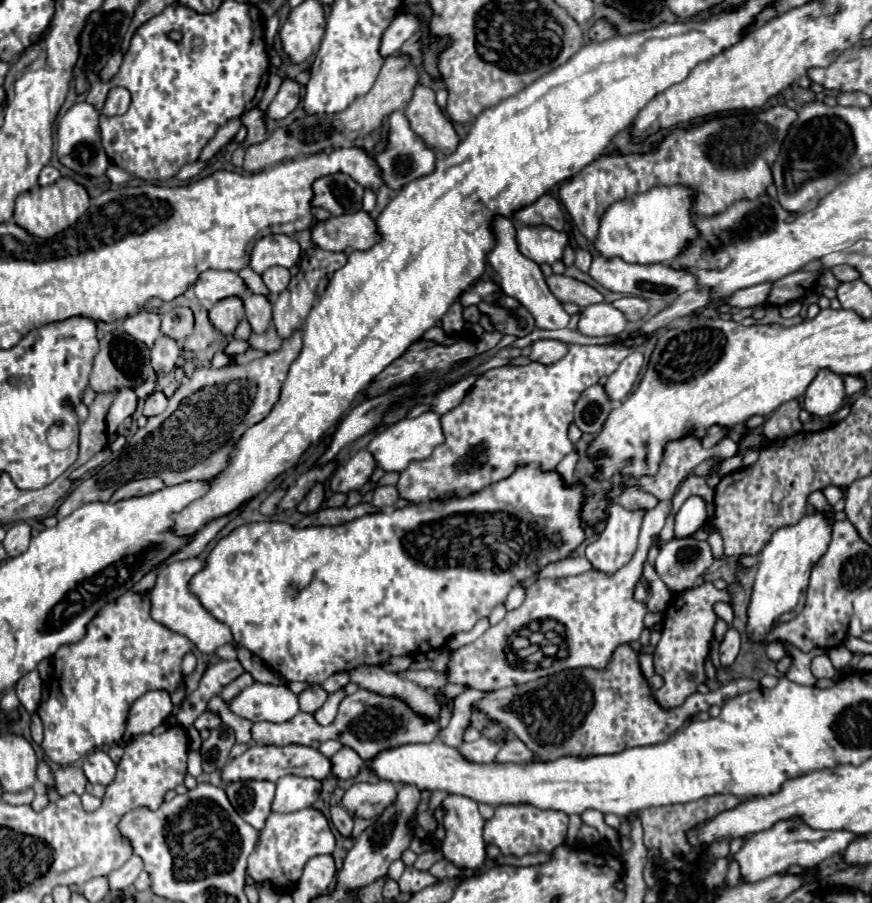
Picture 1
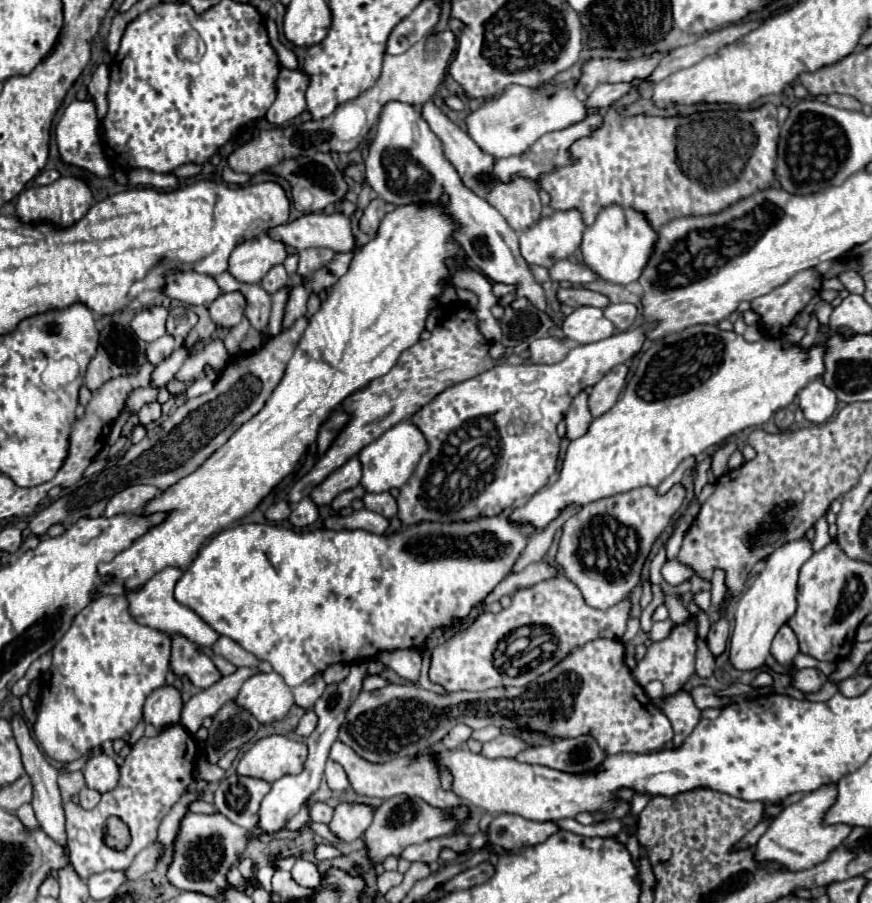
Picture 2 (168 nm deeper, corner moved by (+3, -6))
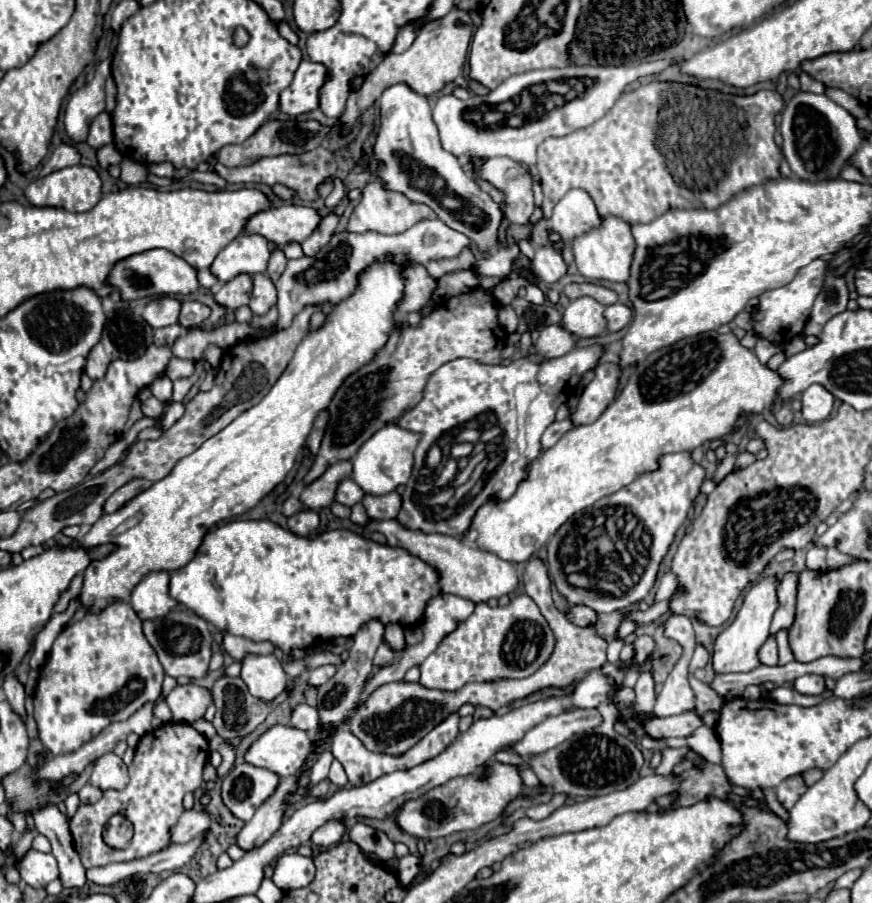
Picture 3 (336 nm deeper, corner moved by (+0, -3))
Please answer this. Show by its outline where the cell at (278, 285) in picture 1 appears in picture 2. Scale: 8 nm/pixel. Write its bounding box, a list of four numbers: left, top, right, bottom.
[261,265,289,295]

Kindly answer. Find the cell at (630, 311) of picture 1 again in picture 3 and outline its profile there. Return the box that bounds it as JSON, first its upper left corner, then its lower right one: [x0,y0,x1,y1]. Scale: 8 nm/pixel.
[604,304,632,332]

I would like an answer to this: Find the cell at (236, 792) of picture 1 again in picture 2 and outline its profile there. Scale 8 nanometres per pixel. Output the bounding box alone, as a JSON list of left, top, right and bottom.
[215,775,271,829]

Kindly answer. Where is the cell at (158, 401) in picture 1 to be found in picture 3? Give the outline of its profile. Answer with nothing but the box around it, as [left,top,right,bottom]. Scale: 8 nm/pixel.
[142,396,164,418]

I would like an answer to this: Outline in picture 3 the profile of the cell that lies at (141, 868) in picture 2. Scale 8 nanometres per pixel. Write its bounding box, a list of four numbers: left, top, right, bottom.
[172,808,210,844]

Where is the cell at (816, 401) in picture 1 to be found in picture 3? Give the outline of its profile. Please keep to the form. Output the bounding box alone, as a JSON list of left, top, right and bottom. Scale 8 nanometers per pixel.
[802,384,834,422]

